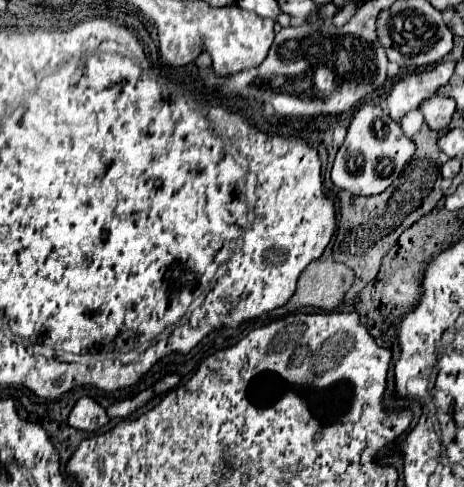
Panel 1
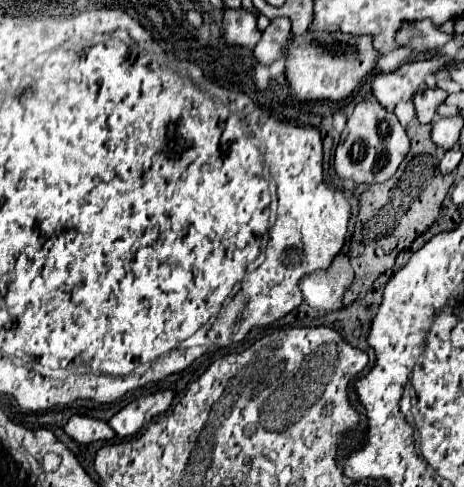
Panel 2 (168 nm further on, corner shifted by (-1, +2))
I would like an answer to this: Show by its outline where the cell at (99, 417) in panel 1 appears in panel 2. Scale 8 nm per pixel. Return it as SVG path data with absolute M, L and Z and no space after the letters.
M73 416L65 424L63 430L71 440L75 440L79 444L91 444L91 442L97 442L97 440L115 438L115 432L111 430L111 426L107 422L87 418L87 416Z

